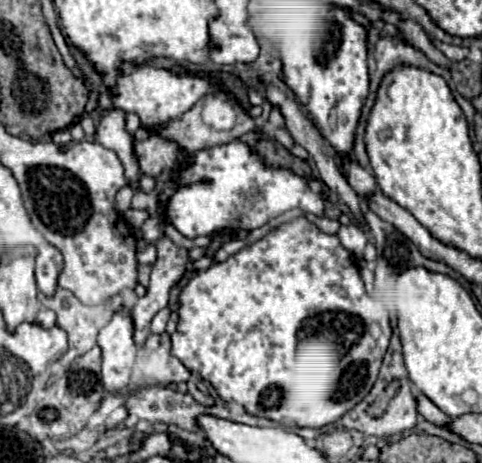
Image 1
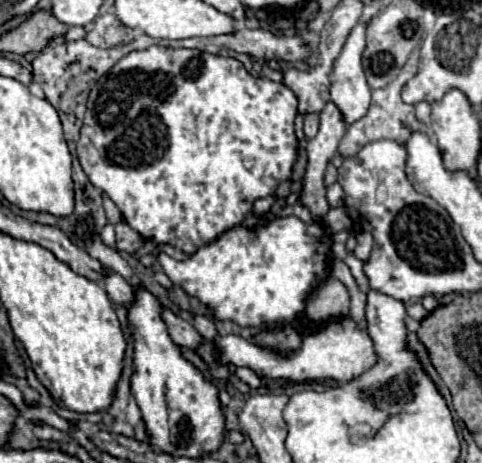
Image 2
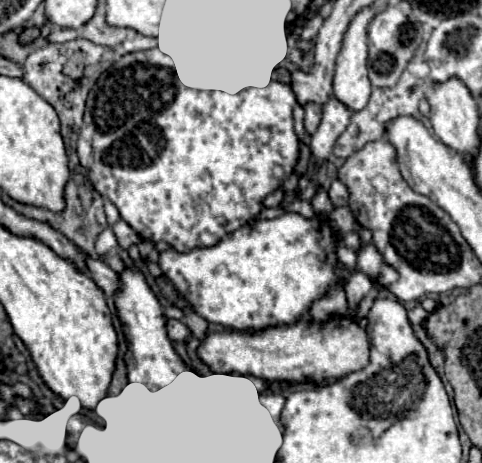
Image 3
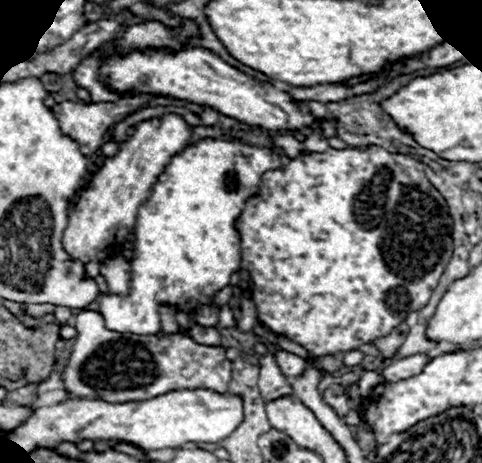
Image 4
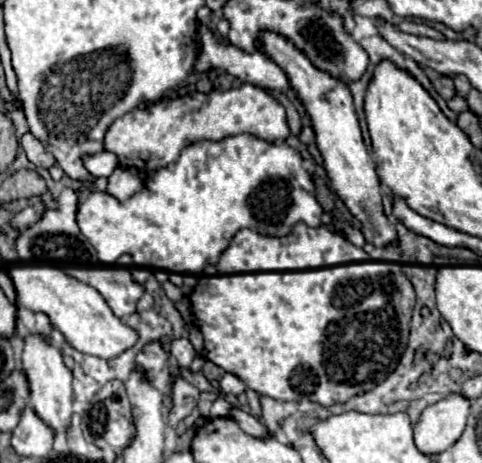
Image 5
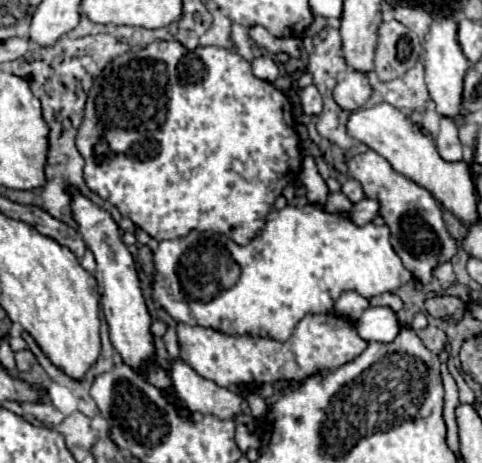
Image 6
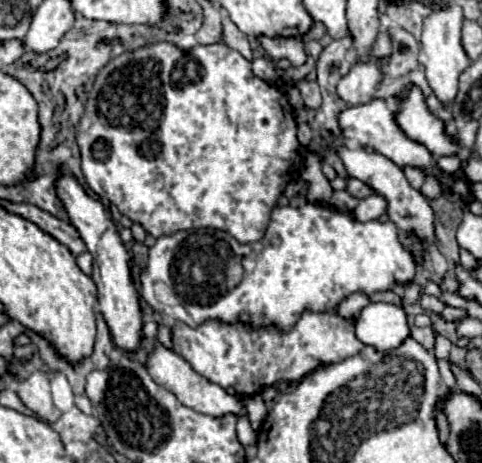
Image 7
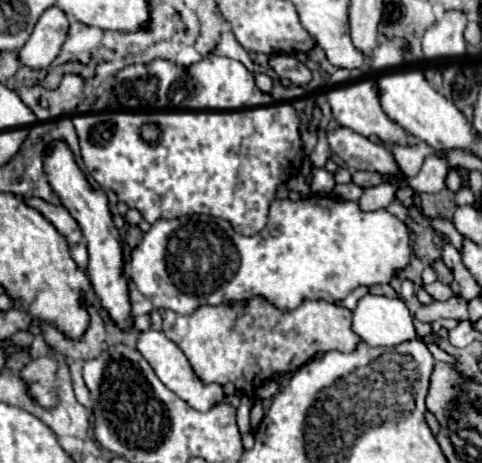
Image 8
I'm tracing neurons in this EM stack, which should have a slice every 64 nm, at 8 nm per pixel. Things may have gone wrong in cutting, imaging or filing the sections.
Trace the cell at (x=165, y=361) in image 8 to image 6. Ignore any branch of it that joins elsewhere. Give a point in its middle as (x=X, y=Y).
(x=199, y=395)

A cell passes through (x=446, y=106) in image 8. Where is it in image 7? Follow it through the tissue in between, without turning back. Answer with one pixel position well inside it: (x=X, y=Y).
(x=420, y=125)

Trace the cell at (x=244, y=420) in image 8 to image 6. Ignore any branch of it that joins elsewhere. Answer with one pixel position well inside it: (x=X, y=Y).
(x=245, y=440)

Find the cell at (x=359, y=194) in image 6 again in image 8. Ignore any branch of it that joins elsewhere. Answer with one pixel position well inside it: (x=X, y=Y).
(x=364, y=179)

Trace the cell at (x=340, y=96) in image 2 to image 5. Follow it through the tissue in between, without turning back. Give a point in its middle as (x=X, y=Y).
(x=142, y=456)

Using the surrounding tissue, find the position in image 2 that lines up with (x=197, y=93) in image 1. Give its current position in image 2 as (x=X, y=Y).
(x=303, y=363)

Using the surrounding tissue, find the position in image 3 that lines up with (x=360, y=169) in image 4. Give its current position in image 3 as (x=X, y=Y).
(x=117, y=179)

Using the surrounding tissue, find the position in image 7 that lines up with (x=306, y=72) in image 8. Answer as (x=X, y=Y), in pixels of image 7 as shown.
(x=303, y=56)

